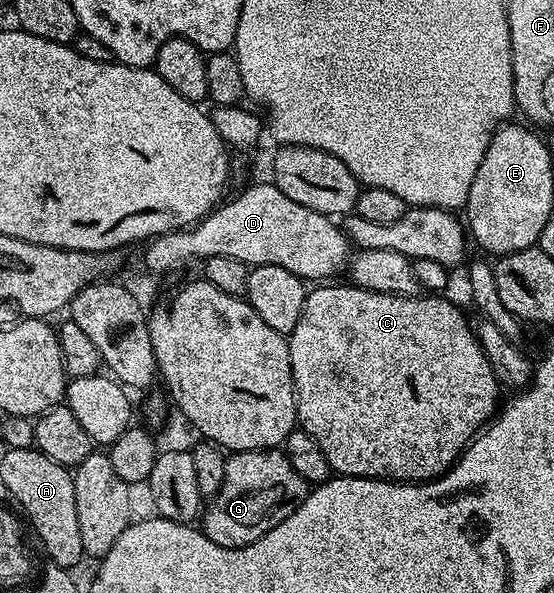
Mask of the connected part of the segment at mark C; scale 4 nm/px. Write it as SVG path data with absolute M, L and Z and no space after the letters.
M346 282L334 284L331 288L322 287L326 286L314 286L307 291L300 322L296 322L296 330L292 330L288 337L290 365L294 375L296 420L301 431L307 432L318 443L320 450L324 450L324 458L328 458L331 469L339 476L369 476L376 480L395 482L425 482L443 476L470 441L494 419L500 407L500 385L480 346L477 331L452 301L442 300L446 298L438 294L394 296L356 288Z

